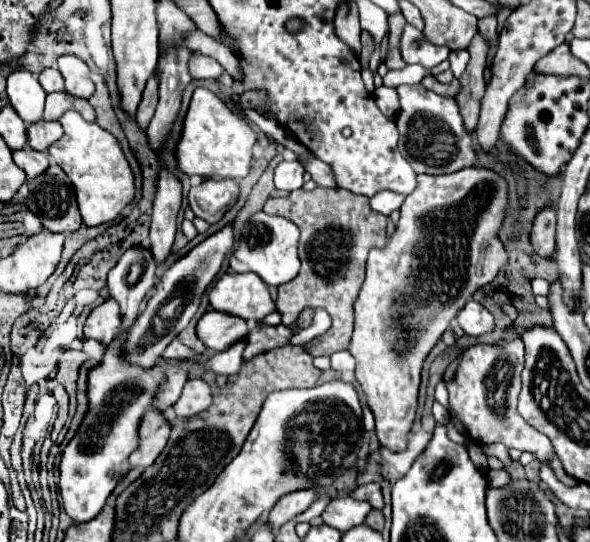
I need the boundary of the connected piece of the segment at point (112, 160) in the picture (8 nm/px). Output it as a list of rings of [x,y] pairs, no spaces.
[[[76,111],[64,113],[60,125],[64,127],[64,135],[56,143],[52,143],[48,151],[70,177],[84,223],[88,227],[96,227],[116,219],[136,195],[134,173],[122,153],[118,139],[112,133],[104,131],[98,123],[84,121]]]

